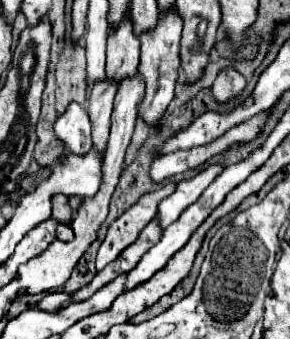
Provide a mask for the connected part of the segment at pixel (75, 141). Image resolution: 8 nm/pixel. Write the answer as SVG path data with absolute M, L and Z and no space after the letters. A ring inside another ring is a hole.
M71 103L55 121L55 135L69 153L85 155L91 151L91 121L79 103Z

